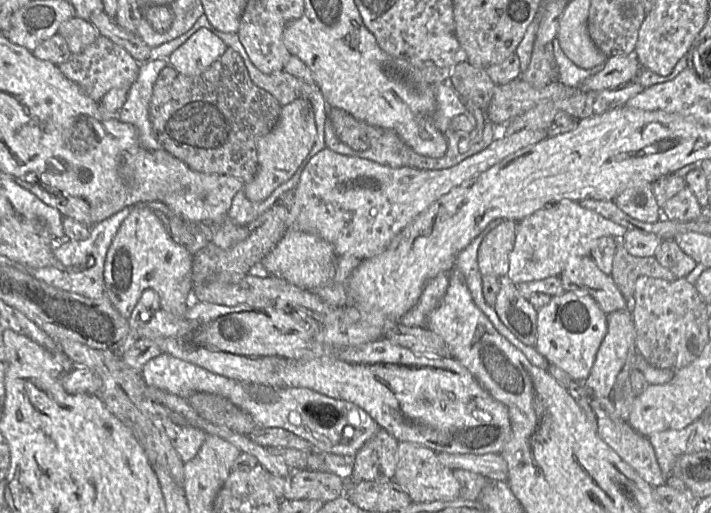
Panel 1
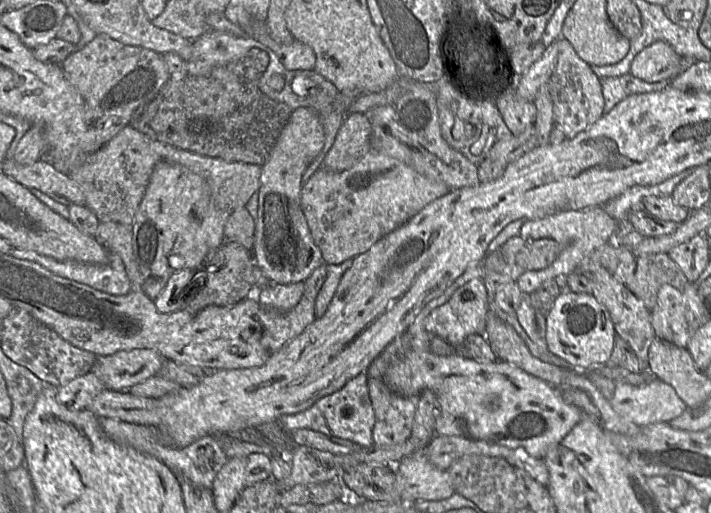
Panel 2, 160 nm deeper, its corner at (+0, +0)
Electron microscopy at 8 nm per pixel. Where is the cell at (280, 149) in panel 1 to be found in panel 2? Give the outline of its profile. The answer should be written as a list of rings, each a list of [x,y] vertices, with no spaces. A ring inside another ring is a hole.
[[[299,107],[291,111],[289,120],[281,131],[269,159],[262,166],[260,187],[257,191],[259,201],[252,253],[270,284],[304,282],[323,263],[321,250],[313,240],[300,204],[301,191],[305,184],[302,182],[303,174],[319,154],[323,144],[324,130],[318,114],[310,108]]]

